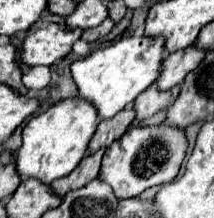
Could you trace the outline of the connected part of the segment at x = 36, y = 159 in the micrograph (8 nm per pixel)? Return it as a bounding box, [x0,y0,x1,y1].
[17,97,99,183]

